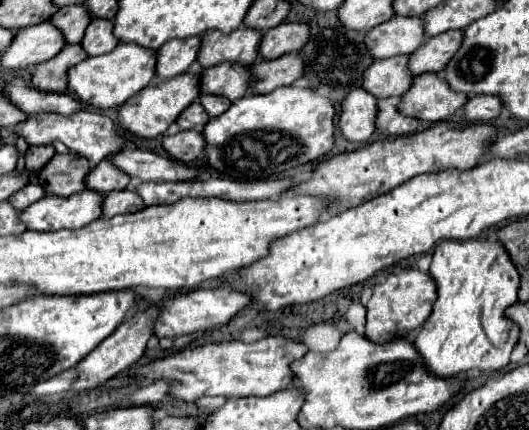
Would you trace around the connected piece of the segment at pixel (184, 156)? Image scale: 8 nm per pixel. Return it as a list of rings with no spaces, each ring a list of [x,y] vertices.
[[[185,130],[185,132],[177,132],[175,136],[163,136],[161,146],[169,154],[169,158],[187,164],[203,154],[205,142],[201,138],[201,132]]]

